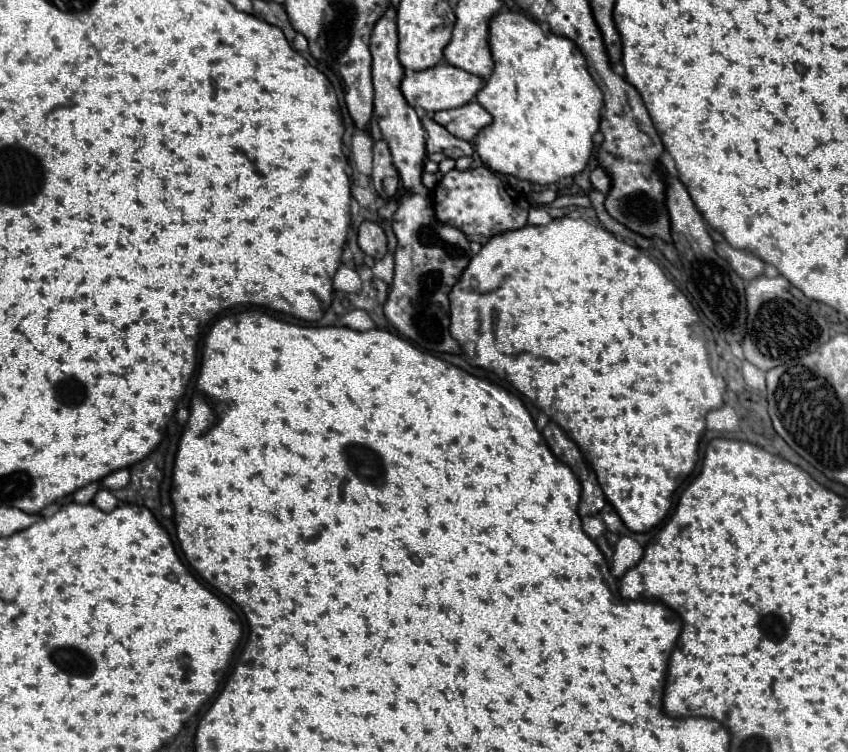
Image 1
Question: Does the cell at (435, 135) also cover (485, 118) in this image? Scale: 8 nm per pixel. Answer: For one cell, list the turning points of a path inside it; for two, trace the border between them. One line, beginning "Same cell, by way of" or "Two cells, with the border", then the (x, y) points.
Two cells, with the border (431, 115), (449, 133), (459, 137), (459, 139), (473, 143)

